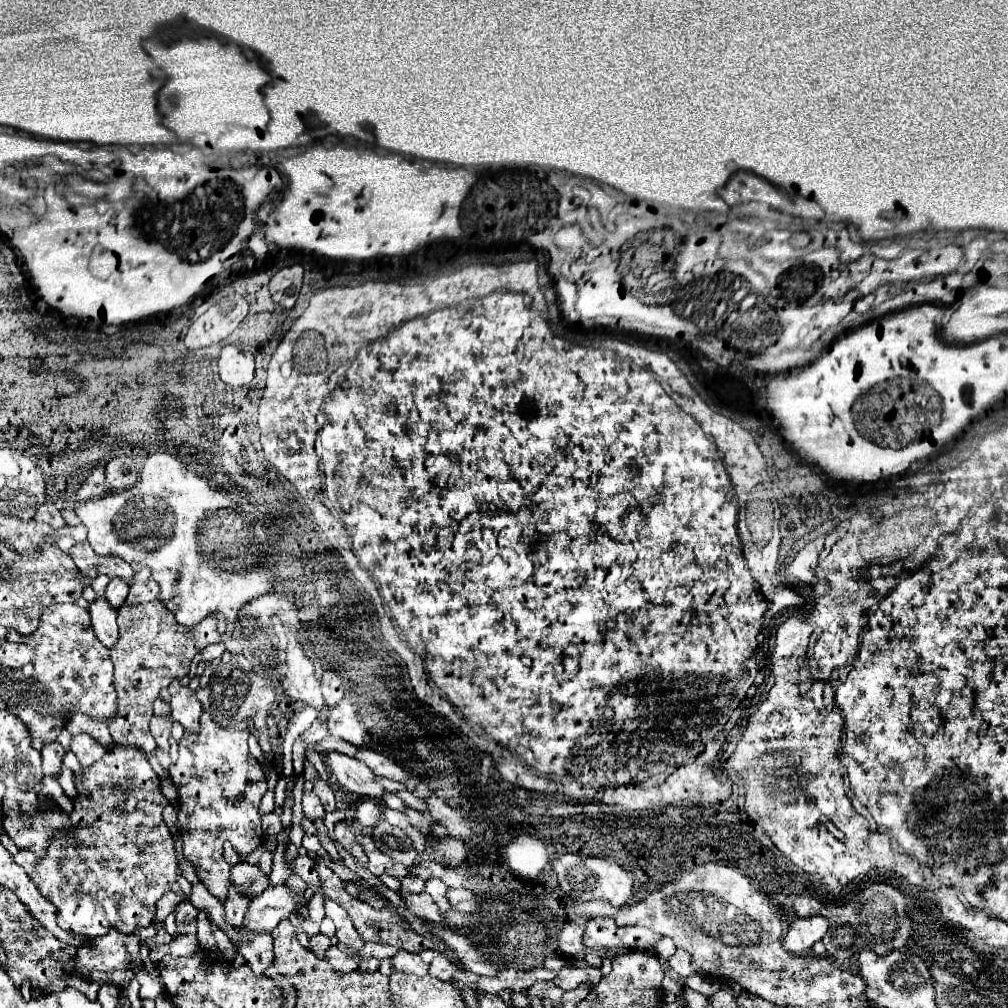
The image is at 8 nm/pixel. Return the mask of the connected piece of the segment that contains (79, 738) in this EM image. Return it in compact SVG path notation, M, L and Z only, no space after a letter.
M79 733L71 741L71 751L77 755L79 763L85 767L91 763L91 759L95 759L95 755L103 755L105 747L99 741L95 741L89 733Z

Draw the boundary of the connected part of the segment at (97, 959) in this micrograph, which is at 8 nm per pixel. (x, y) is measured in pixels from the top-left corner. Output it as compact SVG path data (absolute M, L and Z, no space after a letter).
M113 929L107 935L101 935L97 939L89 939L87 945L83 945L83 947L77 947L77 953L67 961L65 969L71 973L77 973L81 977L91 977L91 981L97 981L101 985L117 985L121 989L125 989L129 985L129 981L135 977L143 985L145 999L155 999L161 993L157 979L153 979L147 973L147 969L141 961L139 939L135 935L125 935L117 929Z

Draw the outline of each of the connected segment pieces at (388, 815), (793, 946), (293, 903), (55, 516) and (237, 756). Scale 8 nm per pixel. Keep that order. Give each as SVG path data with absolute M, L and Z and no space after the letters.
M385 808L383 810L383 817L391 825L397 826L401 830L403 830L410 839L411 839L411 833L413 833L413 831L415 831L415 833L419 831L415 827L413 827L413 829L409 829L409 825L411 824L408 822L407 816L400 811Z
M815 915L815 917L805 917L805 919L797 919L791 929L787 931L785 935L785 949L795 953L795 955L801 955L805 953L807 949L813 947L813 943L817 943L829 929L829 921L821 915Z
M269 885L261 895L251 899L243 927L253 931L273 931L281 919L297 913L299 907L307 905L309 899L303 893L295 893L289 885Z
M47 501L47 503L43 503L43 505L39 505L39 507L37 507L35 519L43 521L43 523L49 523L49 525L51 525L51 527L55 527L55 529L65 527L65 521L63 521L63 517L61 517L59 509L57 509L57 507L55 507L55 503L51 503L51 501Z
M203 710L200 716L201 731L185 731L183 741L179 741L179 759L169 767L169 775L179 789L179 833L183 841L185 859L195 867L201 883L211 891L221 903L227 899L227 889L231 885L231 865L223 857L223 843L229 841L239 855L239 861L245 861L265 839L259 817L259 801L267 791L267 781L261 765L249 753L248 738L250 731L244 722L236 723L230 728L217 724L208 711Z

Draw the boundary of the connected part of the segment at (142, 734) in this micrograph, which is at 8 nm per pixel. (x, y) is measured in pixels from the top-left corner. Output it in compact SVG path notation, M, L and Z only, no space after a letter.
M141 567L133 573L129 595L117 609L119 641L109 649L115 665L113 685L117 691L117 715L109 719L107 727L117 745L139 745L147 753L155 749L155 739L149 733L149 721L153 717L153 701L161 687L167 687L173 679L181 679L189 673L189 663L209 643L221 643L217 631L217 617L209 613L201 623L185 627L173 619L173 613L157 599L159 587L149 575L149 567Z

